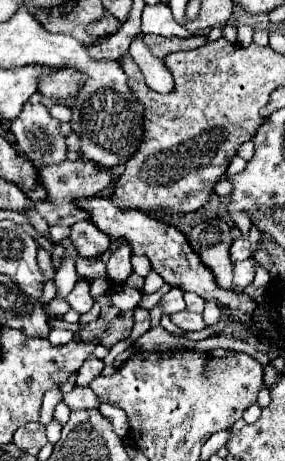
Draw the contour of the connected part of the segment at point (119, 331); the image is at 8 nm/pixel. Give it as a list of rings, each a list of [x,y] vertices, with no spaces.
[[[109,294],[95,298],[101,304],[101,314],[95,322],[79,328],[83,340],[99,340],[103,346],[111,348],[115,342],[129,338],[133,328],[133,312],[121,312],[113,306]]]

